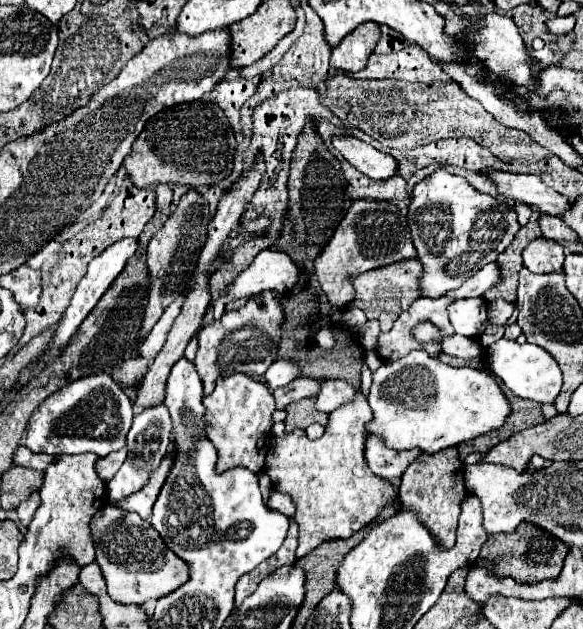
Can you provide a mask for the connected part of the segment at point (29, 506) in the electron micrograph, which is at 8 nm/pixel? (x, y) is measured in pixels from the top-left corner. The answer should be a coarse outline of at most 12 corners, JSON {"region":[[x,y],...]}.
{"region":[[38,491],[18,505],[16,513],[24,527],[28,527],[36,507]]}

